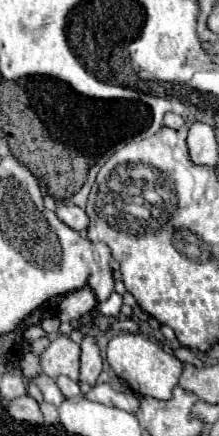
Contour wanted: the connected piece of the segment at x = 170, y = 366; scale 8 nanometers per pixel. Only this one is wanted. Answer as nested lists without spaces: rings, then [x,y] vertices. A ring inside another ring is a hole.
[[[119,334],[107,344],[107,362],[111,370],[129,384],[129,388],[139,396],[151,396],[155,400],[169,400],[173,388],[179,382],[183,364],[173,356],[163,352],[155,342],[143,338],[141,334]]]

